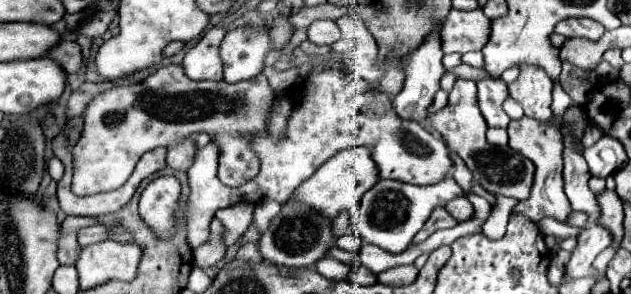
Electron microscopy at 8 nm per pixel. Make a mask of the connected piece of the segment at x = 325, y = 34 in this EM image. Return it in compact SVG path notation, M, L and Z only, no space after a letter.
M317 21L309 27L309 41L315 45L333 45L340 38L341 31L334 21Z

